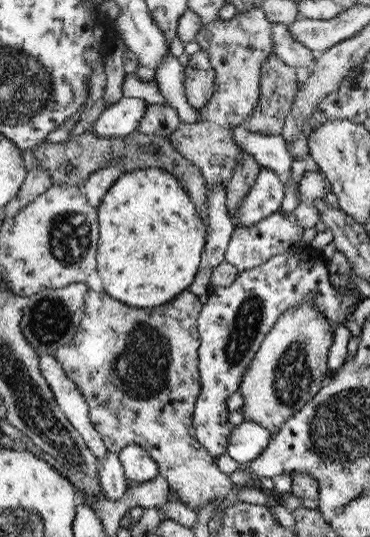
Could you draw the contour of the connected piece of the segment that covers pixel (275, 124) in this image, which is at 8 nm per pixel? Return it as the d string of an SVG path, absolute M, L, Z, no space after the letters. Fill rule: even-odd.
M272 53L268 56L268 62L260 73L260 101L256 105L255 111L243 122L243 128L247 129L248 132L261 135L281 135L285 125L285 118L292 110L298 92L295 68L284 64L279 60L279 56Z

